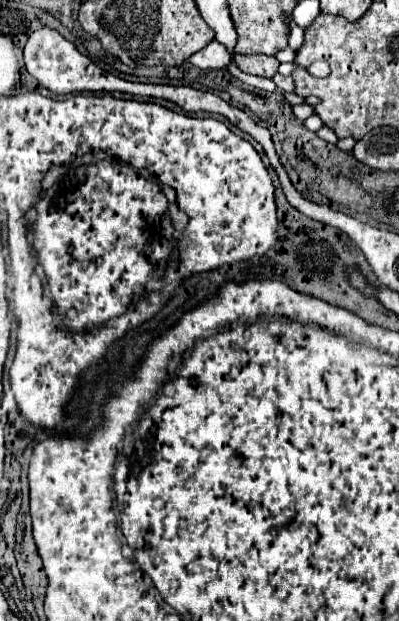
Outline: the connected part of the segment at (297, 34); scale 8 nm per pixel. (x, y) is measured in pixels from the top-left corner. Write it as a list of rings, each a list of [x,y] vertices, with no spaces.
[[[287,17],[285,21],[289,23],[289,37],[291,37],[291,43],[289,43],[289,47],[297,51],[297,49],[303,45],[303,29],[301,29],[301,27],[299,27],[299,25],[293,21],[293,17],[291,17],[291,19]]]

